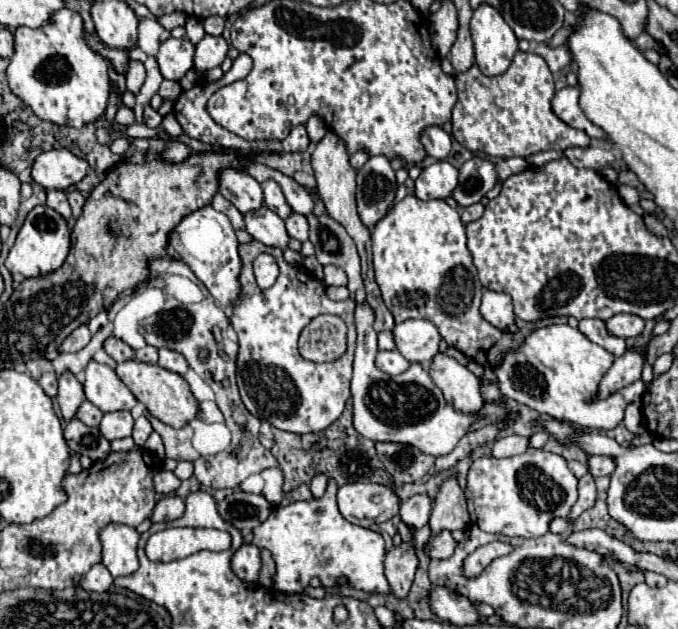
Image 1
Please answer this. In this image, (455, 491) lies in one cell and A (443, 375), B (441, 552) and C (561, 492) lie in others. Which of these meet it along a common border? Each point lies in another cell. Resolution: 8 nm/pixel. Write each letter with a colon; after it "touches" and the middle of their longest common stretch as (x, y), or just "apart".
A: apart
B: touches (442, 530)
C: touches (467, 506)

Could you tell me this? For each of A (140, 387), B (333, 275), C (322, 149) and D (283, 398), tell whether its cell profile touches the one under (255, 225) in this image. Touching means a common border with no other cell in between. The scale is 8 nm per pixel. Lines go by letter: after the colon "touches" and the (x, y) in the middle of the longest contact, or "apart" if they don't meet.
A: apart
B: apart
C: apart
D: touches (267, 245)

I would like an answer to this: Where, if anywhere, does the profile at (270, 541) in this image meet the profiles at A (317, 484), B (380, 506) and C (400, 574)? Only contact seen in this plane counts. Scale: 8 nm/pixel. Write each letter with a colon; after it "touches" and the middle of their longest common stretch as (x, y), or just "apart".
A: touches (324, 491)
B: touches (343, 516)
C: touches (384, 573)

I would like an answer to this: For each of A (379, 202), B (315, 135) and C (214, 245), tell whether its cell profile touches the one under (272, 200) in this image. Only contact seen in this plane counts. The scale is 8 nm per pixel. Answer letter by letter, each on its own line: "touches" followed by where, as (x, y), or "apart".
A: apart
B: apart
C: apart

